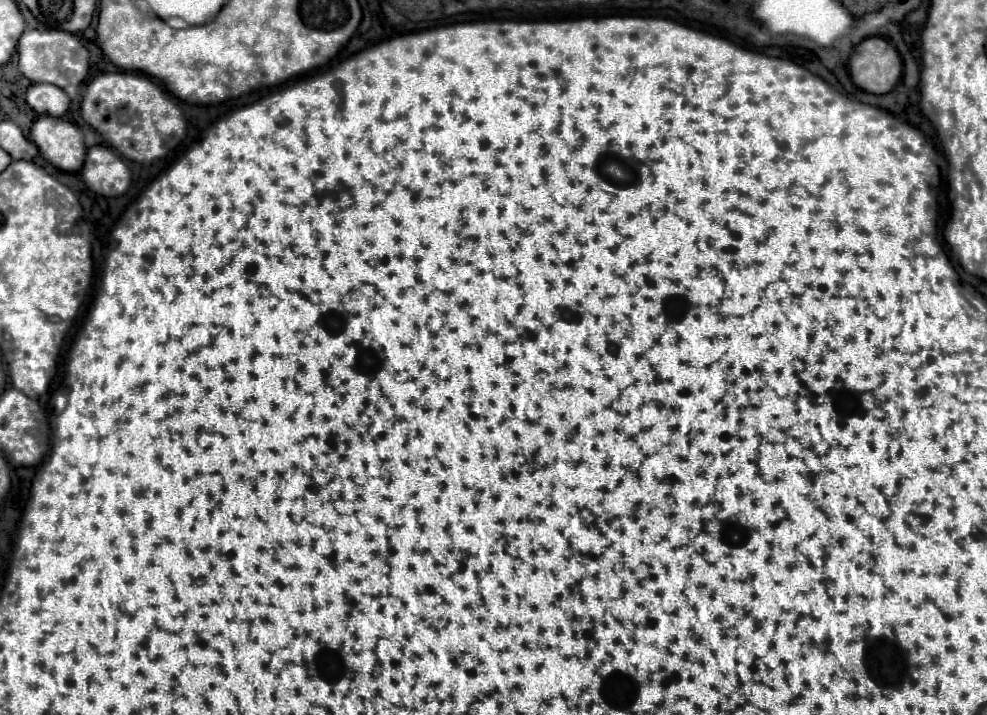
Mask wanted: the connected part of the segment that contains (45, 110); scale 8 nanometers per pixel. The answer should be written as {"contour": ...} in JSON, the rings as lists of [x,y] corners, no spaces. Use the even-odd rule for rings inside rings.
{"contour":[[[30,84],[26,102],[36,114],[48,116],[62,116],[70,106],[70,98],[66,96],[66,92],[54,84]]]}

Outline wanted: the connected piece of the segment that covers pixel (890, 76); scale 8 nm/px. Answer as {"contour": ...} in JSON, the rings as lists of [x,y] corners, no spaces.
{"contour":[[[884,38],[862,40],[850,56],[852,82],[872,94],[890,92],[902,74],[902,60],[896,48]]]}

